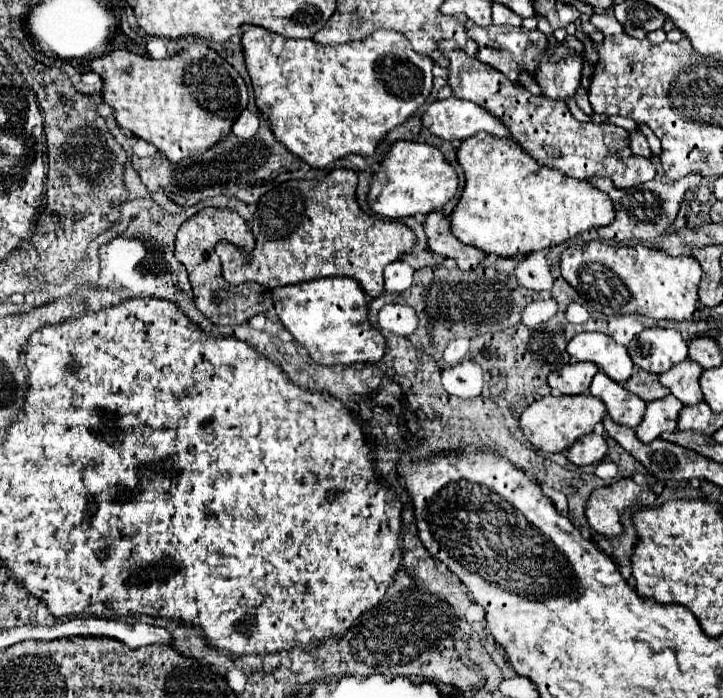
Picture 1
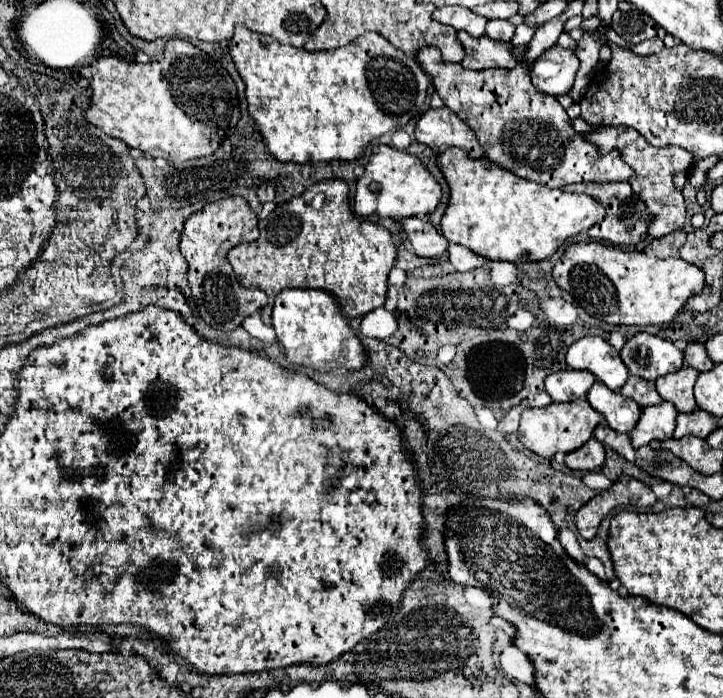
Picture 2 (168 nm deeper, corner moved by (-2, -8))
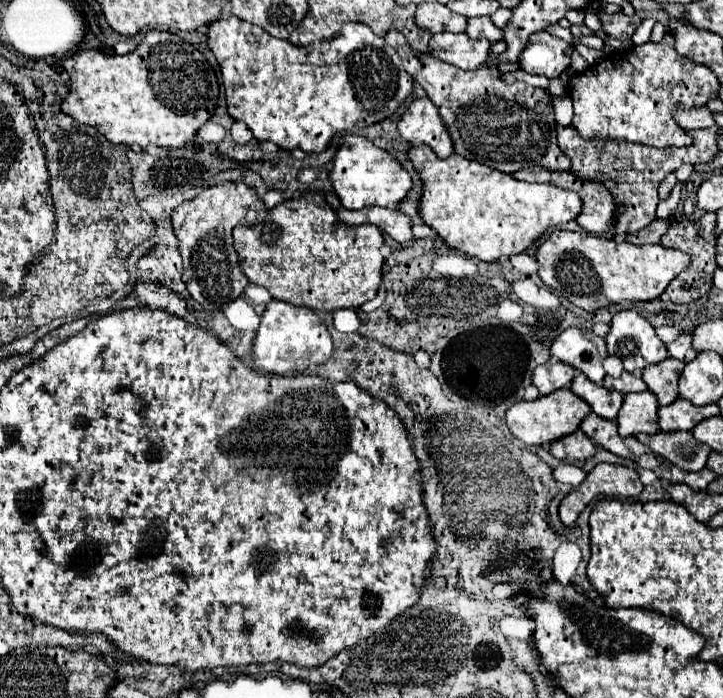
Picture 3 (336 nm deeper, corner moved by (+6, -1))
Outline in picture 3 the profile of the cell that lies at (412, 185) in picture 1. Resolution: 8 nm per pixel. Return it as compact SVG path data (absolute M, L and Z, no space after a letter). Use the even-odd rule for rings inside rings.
M345 135L339 139L329 177L341 205L351 211L363 209L367 205L397 207L397 203L401 203L401 199L409 193L413 185L409 173L393 159L391 153L375 147L373 141L359 135Z

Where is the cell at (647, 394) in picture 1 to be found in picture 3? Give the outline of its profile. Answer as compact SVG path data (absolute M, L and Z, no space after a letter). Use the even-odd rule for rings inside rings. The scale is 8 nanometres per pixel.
M623 371L621 377L617 377L617 379L605 375L603 385L605 385L607 389L615 389L615 391L621 391L621 393L645 391L645 389L647 389L647 385L645 385L645 381L643 381L641 377L635 377L633 373L627 373L627 371Z

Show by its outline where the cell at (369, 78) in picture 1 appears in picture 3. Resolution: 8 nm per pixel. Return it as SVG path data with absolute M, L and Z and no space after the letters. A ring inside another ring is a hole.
M229 15L209 25L207 45L221 67L227 113L235 121L243 121L255 139L273 141L277 147L287 151L297 147L305 153L325 151L335 133L353 131L355 127L369 127L393 115L411 95L413 87L413 81L407 77L395 49L391 49L383 37L375 35L363 23L349 21L343 25L343 33L333 39L317 41L307 47L295 47L285 39L271 37L261 27Z

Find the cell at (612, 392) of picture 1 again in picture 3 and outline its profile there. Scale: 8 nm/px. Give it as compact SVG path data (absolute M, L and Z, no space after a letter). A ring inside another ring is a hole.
M579 373L571 381L571 391L577 393L583 401L587 401L593 413L597 413L603 419L615 419L617 411L621 409L623 395L619 391L609 391L603 385L597 385L587 377L583 377L583 373Z

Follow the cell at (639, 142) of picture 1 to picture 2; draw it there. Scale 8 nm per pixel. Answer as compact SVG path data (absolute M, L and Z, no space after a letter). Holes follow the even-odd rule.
M603 126L597 132L589 132L587 136L599 142L601 144L599 148L603 148L603 152L611 152L611 148L619 148L619 152L623 154L623 160L635 170L635 180L629 180L629 182L635 188L635 192L641 196L641 200L647 202L649 212L655 216L655 222L651 222L651 232L649 232L653 238L661 238L661 236L667 236L669 232L683 228L685 204L683 204L681 190L673 186L671 176L675 170L689 170L691 154L687 150L679 146L665 146L665 148L651 146L635 128L629 128L629 126L615 126L615 128Z

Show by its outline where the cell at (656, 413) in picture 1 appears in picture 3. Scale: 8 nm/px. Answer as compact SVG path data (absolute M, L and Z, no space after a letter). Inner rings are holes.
M651 391L627 393L623 397L623 405L617 415L619 435L635 435L635 433L657 433L657 397Z

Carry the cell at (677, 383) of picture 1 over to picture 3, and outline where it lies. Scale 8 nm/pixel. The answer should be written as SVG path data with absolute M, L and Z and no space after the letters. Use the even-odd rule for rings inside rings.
M669 357L669 359L663 359L661 363L655 363L643 369L643 381L647 383L649 391L657 395L659 405L669 405L679 397L677 379L683 367L685 367L683 361Z

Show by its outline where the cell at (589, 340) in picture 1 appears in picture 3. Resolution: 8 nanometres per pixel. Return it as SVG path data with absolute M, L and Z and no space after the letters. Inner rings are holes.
M569 327L553 341L549 351L555 359L585 373L593 383L603 381L603 359L607 357L607 349L605 341L591 331Z

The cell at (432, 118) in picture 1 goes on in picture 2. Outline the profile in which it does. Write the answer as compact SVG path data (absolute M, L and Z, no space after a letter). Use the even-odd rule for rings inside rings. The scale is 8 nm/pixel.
M429 108L415 126L415 138L431 148L459 146L467 148L473 158L483 158L485 148L479 144L477 134L449 108Z

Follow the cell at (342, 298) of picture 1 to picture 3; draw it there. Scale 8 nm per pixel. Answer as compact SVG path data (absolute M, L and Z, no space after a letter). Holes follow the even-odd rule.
M271 301L261 315L261 327L253 339L253 363L259 371L277 375L299 375L309 365L323 363L333 353L331 335L321 317L309 307L299 307L287 301Z

